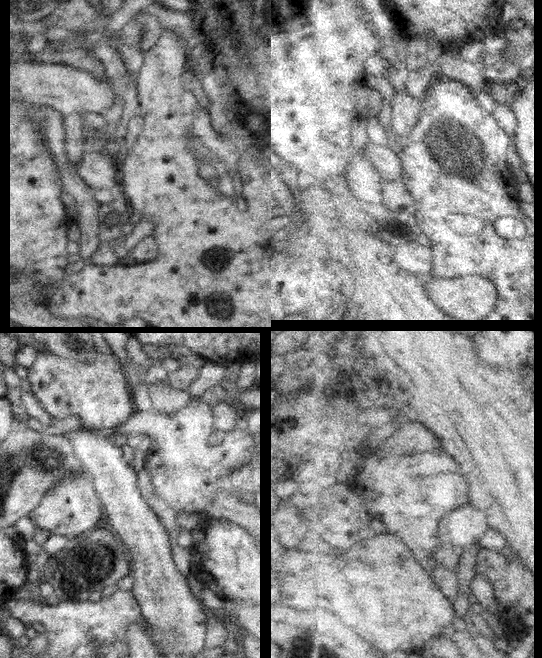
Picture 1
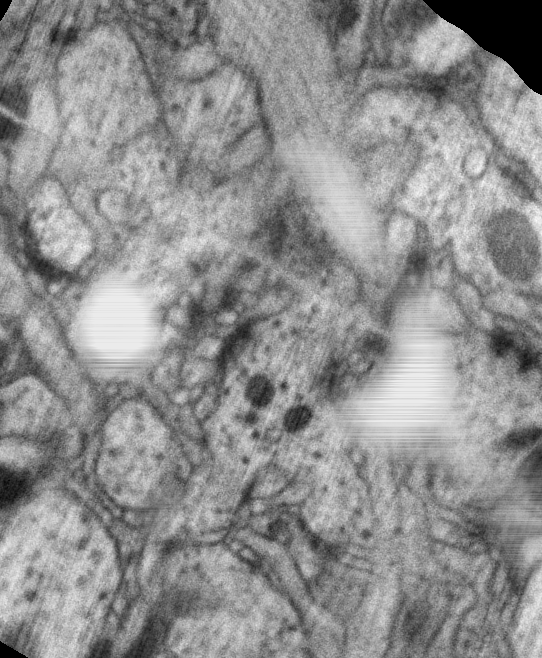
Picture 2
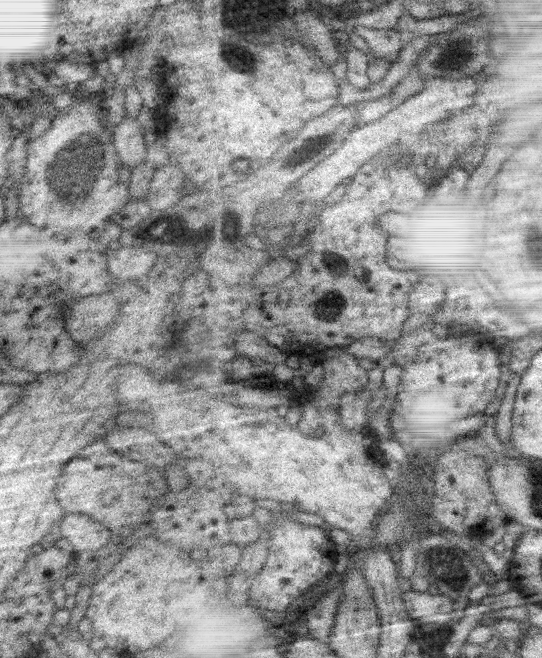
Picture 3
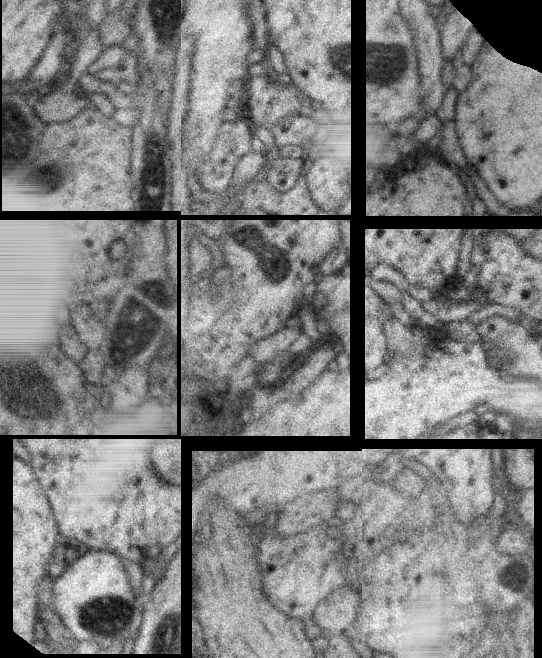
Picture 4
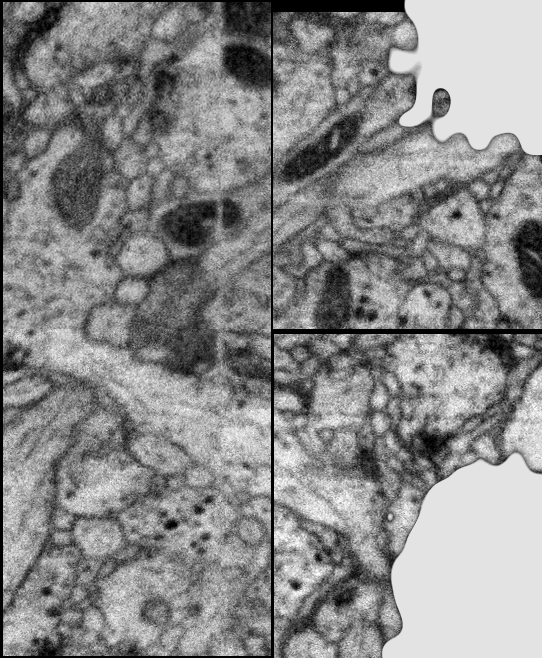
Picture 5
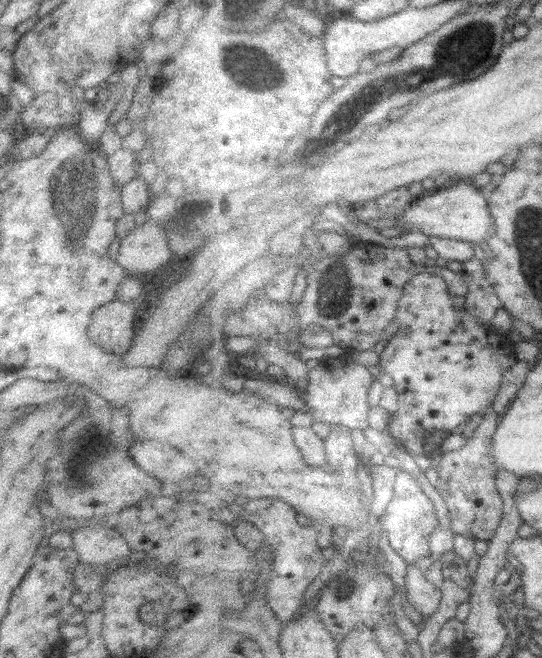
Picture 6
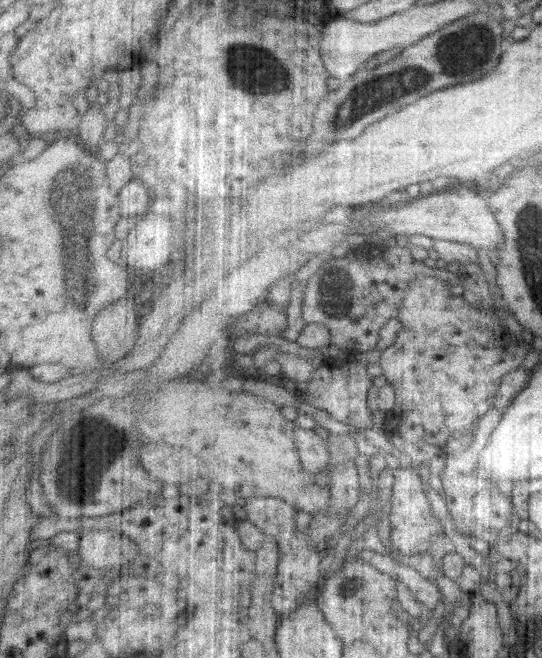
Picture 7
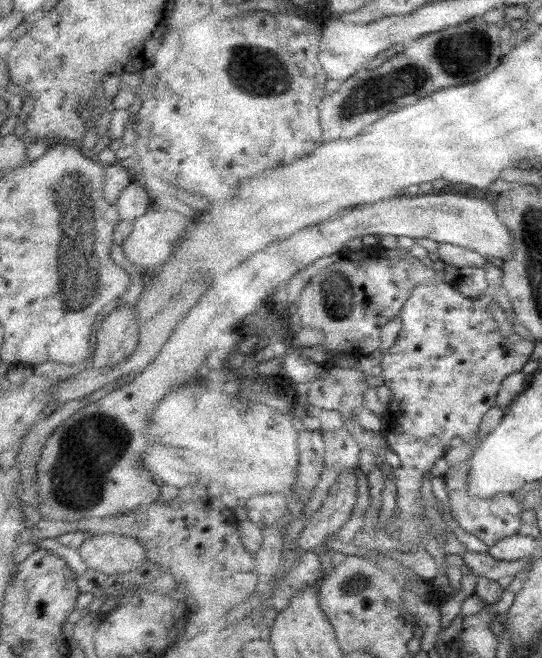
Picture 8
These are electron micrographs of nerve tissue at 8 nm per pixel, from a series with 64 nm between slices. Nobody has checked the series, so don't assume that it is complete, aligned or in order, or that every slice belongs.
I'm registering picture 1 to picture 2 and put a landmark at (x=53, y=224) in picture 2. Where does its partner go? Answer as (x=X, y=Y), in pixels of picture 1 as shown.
(x=240, y=573)

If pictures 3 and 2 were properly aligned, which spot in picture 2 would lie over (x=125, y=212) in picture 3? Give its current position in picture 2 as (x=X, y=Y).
(x=446, y=262)

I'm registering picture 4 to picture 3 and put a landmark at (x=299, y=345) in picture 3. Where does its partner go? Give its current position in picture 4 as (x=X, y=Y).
(x=289, y=313)

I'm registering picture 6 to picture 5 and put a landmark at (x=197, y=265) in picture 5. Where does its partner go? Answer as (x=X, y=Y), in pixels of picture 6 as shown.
(x=194, y=264)

